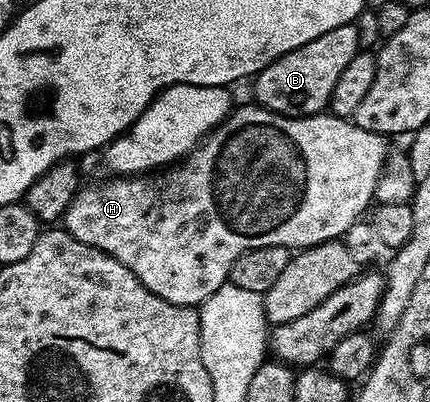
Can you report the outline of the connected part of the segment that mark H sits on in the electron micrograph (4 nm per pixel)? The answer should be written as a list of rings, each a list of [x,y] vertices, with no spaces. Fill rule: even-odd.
[[[250,101],[246,107],[234,106],[224,121],[213,131],[210,131],[197,144],[197,148],[189,152],[176,165],[170,165],[144,175],[113,177],[110,178],[110,183],[97,183],[94,187],[82,186],[78,190],[77,196],[73,198],[72,205],[65,211],[63,227],[71,237],[83,241],[83,245],[91,245],[95,249],[115,257],[115,261],[127,265],[127,269],[131,269],[131,273],[135,273],[135,277],[139,277],[141,284],[153,295],[163,297],[163,301],[174,303],[180,307],[196,308],[226,283],[231,265],[235,265],[235,257],[239,257],[251,249],[259,249],[267,245],[304,249],[320,243],[340,240],[341,234],[351,230],[356,225],[357,218],[365,210],[366,214],[374,202],[373,194],[385,164],[385,156],[391,150],[390,144],[385,143],[388,143],[386,136],[376,135],[367,129],[359,129],[352,121],[340,119],[338,115],[332,113],[280,115],[277,111],[269,111],[256,102]]]

